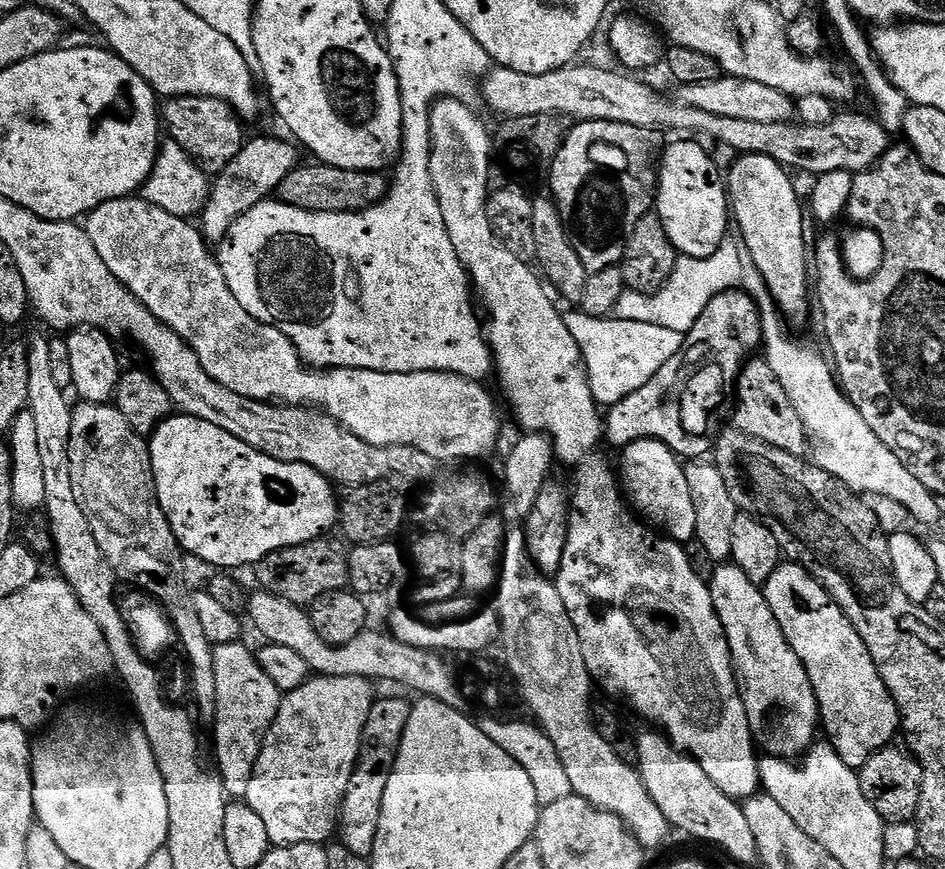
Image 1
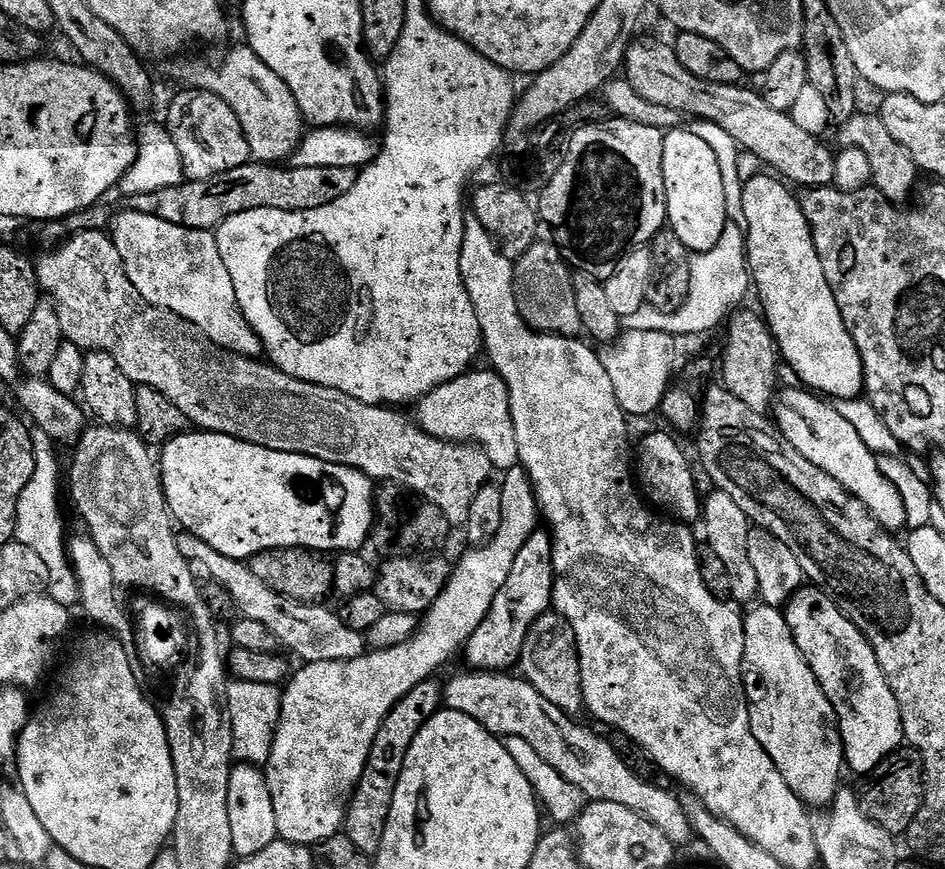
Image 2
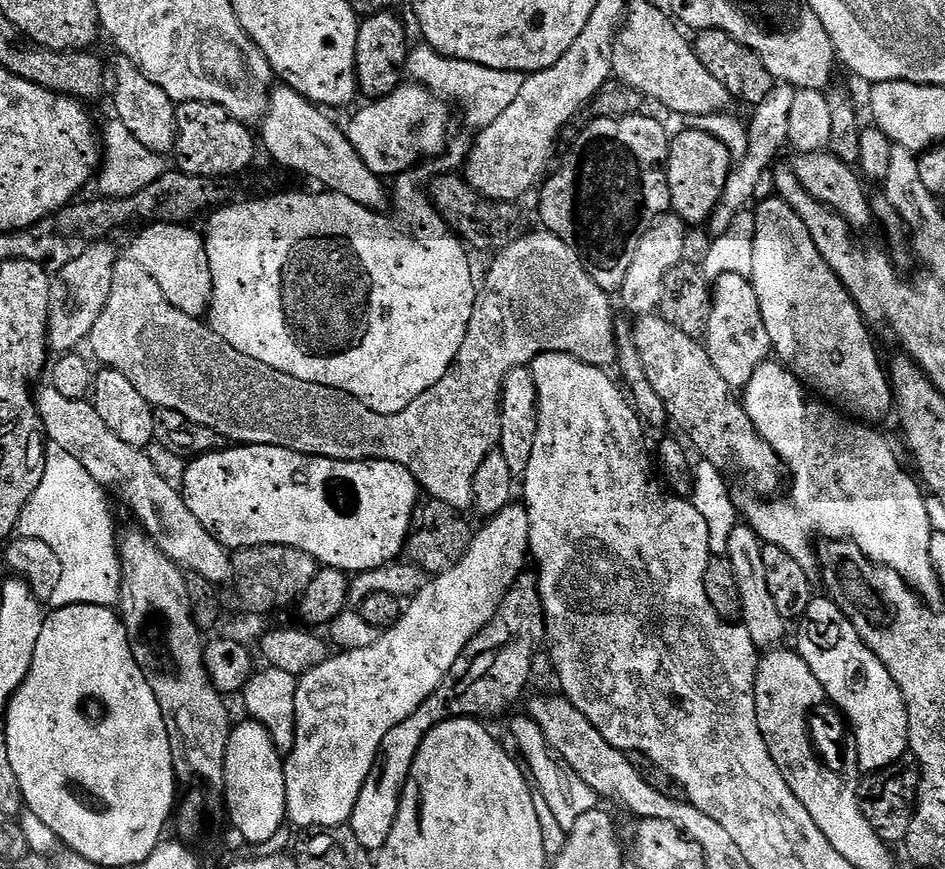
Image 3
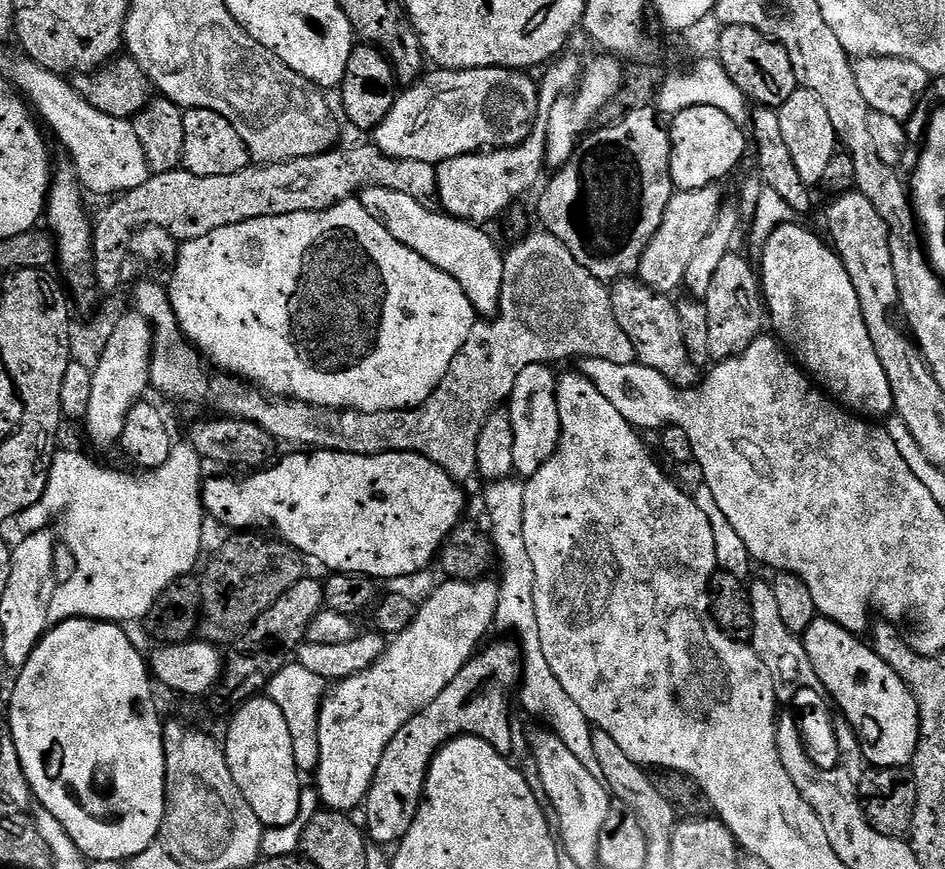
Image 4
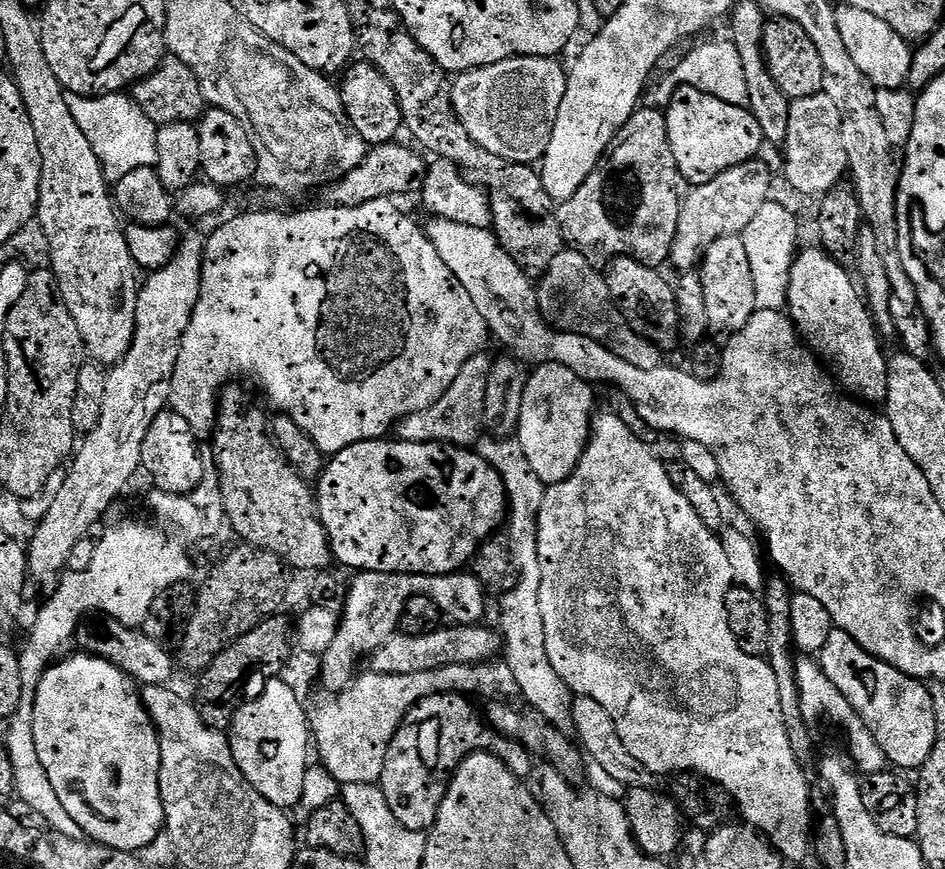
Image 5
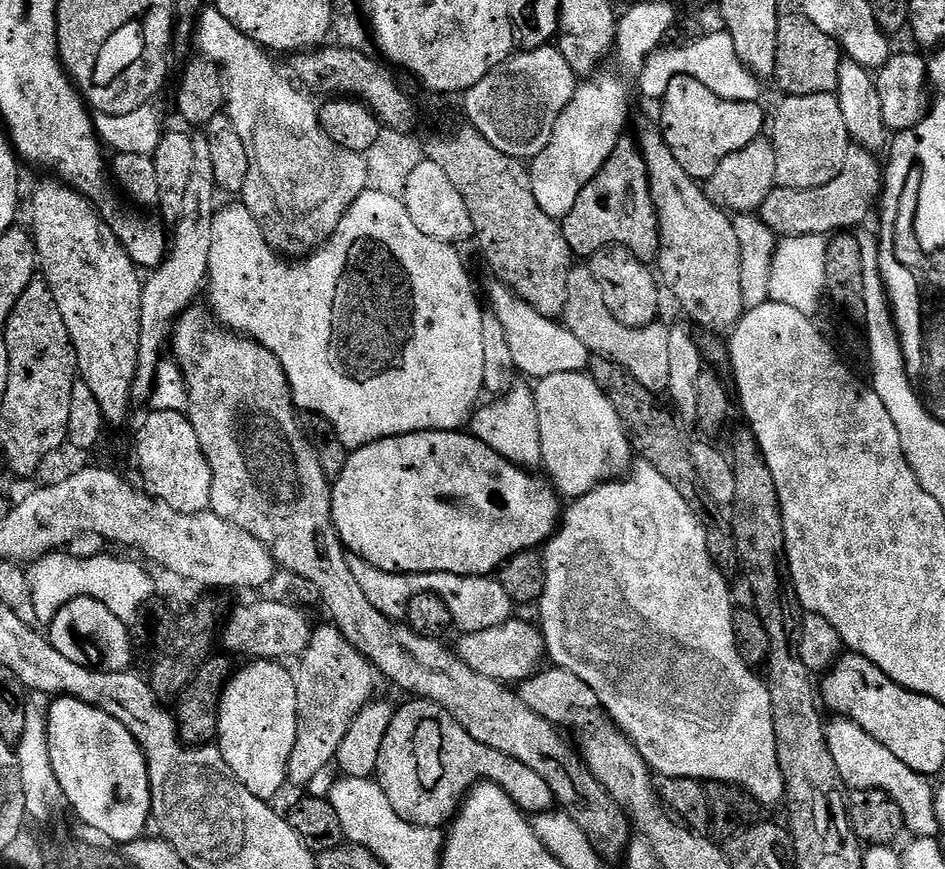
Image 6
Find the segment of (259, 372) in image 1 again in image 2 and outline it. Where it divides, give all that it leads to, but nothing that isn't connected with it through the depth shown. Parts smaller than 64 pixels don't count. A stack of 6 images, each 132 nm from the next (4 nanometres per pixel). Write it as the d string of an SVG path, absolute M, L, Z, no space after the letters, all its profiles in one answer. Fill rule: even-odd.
M125 210L117 216L115 213L110 235L114 246L118 246L118 254L122 254L126 278L134 282L134 290L138 290L146 302L178 314L186 322L198 326L204 337L223 351L253 358L265 355L264 344L238 306L234 281L230 279L230 270L226 270L226 262L222 262L222 254L212 232L186 230L150 214ZM469 370L464 375L438 386L433 392L427 392L415 405L414 416L420 429L426 434L439 440L450 440L453 444L477 444L490 458L493 469L507 470L520 464L518 437L514 434L514 418L511 414L508 387L495 370L476 371Z

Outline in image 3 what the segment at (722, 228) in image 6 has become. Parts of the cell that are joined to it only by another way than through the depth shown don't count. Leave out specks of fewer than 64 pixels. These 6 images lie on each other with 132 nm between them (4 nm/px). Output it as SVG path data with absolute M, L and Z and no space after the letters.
M722 274L714 280L711 289L708 335L703 337L702 343L723 380L732 389L742 390L750 378L754 378L758 366L773 355L770 334L766 334L766 322L762 322L762 306L758 306L758 294L754 294L751 279L741 274Z

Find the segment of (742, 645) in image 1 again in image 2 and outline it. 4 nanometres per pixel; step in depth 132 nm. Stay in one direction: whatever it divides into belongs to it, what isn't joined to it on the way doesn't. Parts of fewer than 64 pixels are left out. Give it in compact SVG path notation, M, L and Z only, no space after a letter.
M757 603L755 606L749 607L747 611L743 613L744 618L744 661L742 662L742 670L744 671L744 694L748 701L748 717L750 718L750 726L752 727L752 733L754 734L754 738L758 738L758 742L762 746L762 750L766 750L766 754L770 754L770 762L774 762L774 766L778 770L778 774L782 774L783 780L786 781L786 786L790 786L790 790L794 790L794 794L797 796L798 799L805 804L805 806L811 806L813 804L813 809L816 810L824 810L827 809L828 805L831 804L832 799L836 797L836 793L840 791L842 787L842 781L840 781L840 771L845 771L846 765L844 762L844 754L839 743L833 742L831 744L828 741L828 720L830 724L830 717L833 715L832 707L830 706L830 702L826 698L826 694L822 690L822 686L818 682L818 678L814 678L814 670L810 670L810 666L806 662L806 658L802 658L802 650L798 650L798 646L794 642L794 634L790 630L790 626L788 625L788 617L785 615L781 609L778 608L771 608L769 604Z

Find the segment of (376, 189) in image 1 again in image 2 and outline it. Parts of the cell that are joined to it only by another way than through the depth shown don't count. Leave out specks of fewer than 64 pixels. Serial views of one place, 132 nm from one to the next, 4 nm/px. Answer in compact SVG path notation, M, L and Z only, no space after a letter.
M249 162L238 166L238 170L226 170L226 174L218 174L214 178L185 179L178 186L154 190L154 194L138 194L131 197L130 208L133 212L162 218L162 222L174 222L174 226L182 226L186 230L212 232L226 222L226 218L246 214L246 210L301 212L330 206L330 202L338 202L338 198L354 187L357 175L357 169L346 166L294 168L277 166L272 162Z

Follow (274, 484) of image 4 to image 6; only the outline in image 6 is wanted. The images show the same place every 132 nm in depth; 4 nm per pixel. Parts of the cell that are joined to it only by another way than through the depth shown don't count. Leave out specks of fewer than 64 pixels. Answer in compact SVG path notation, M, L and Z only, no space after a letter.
M457 430L454 432L411 432L405 436L386 436L383 440L376 440L372 444L363 444L361 448L351 453L350 459L342 470L342 474L335 477L332 484L332 513L335 526L340 535L340 541L353 557L365 560L383 572L445 572L459 576L492 576L504 567L509 560L522 554L539 549L547 545L556 535L562 523L561 497L555 487L547 479L539 480L536 474L511 464L502 454L490 450L475 434Z

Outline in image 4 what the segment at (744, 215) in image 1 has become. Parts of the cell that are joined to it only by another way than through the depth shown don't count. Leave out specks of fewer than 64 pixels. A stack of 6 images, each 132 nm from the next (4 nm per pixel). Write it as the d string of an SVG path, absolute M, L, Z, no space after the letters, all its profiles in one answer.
M799 222L778 226L778 230L774 230L774 234L770 234L770 238L762 249L764 262L761 265L759 264L758 268L762 275L764 303L767 315L770 317L771 327L772 324L776 327L774 329L775 335L787 345L796 363L805 372L811 374L814 377L815 383L823 391L827 392L829 396L839 401L843 407L864 418L880 418L876 416L884 416L883 418L891 417L894 409L892 407L890 382L886 382L886 370L882 370L882 362L878 362L878 354L874 354L874 342L870 342L870 330L866 330L866 318L862 318L862 306L858 302L858 294L854 291L854 282L850 282L850 274L846 274L846 266L842 266L839 256L836 255L835 251L827 243L825 244L810 229L803 228Z

